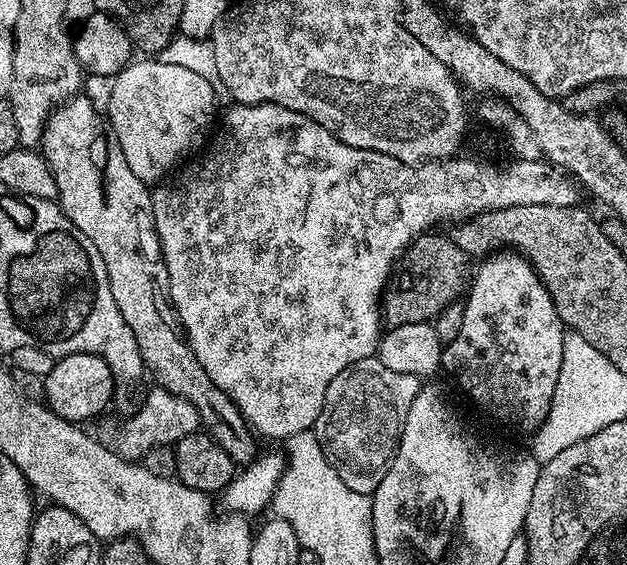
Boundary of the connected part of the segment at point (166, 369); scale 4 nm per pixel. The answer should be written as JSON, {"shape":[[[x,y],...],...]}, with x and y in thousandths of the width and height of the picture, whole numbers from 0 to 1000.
{"shape":[[[134,166],[116,170],[77,211],[67,274],[86,308],[86,322],[93,322],[96,368],[156,435],[156,450],[169,464],[175,520],[182,520],[201,577],[214,584],[231,653],[254,685],[297,704],[316,726],[324,763],[367,804],[378,825],[400,821],[411,805],[410,773],[375,712],[335,676],[335,662],[322,655],[322,641],[316,641],[287,579],[268,527],[268,480],[246,393],[238,327],[207,301],[171,204],[153,195]]]}

